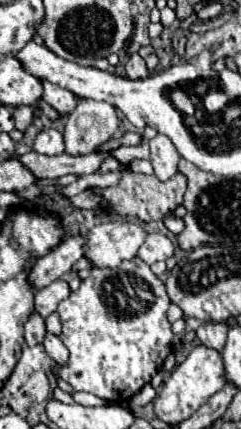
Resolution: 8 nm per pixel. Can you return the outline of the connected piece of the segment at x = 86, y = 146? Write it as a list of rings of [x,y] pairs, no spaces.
[[[79,100],[79,108],[67,114],[65,122],[65,152],[79,156],[97,150],[113,138],[119,126],[117,110],[105,102]]]

